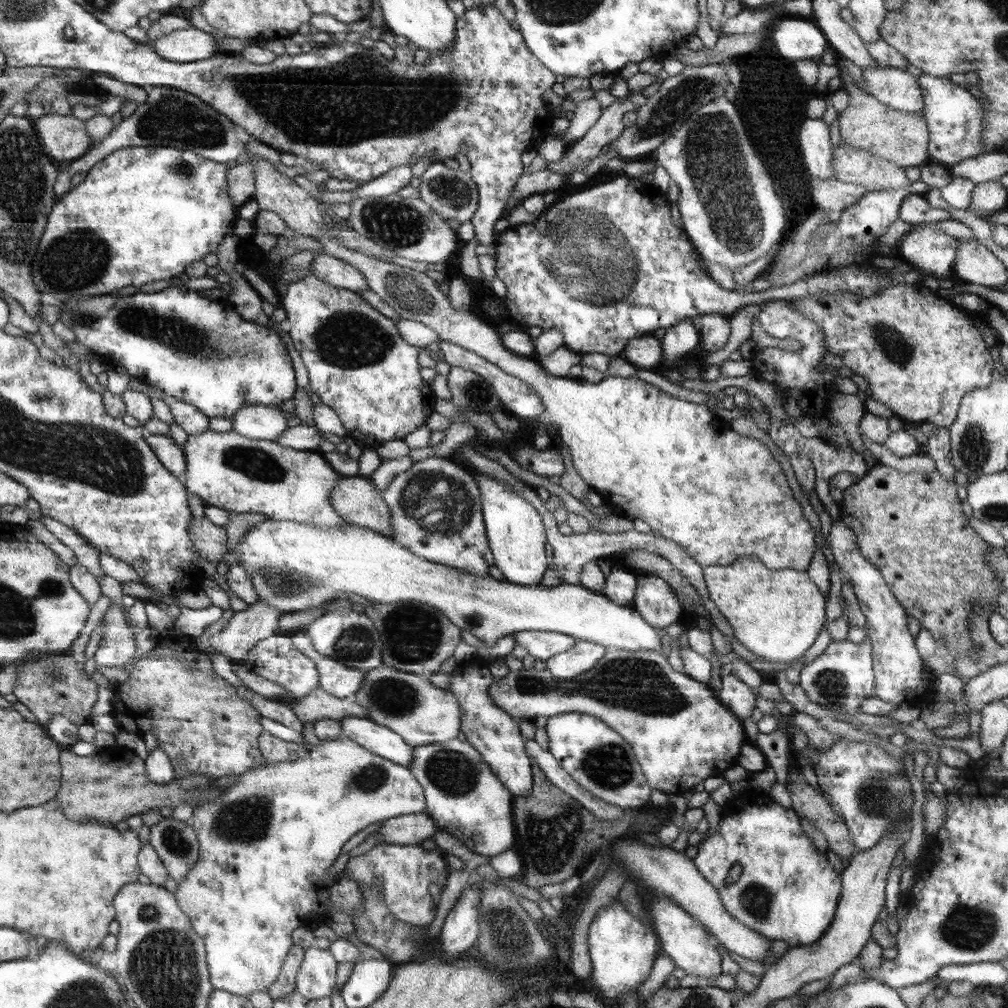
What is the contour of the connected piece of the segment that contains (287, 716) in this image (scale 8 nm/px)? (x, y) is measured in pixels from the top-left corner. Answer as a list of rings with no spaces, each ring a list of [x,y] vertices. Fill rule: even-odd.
[[[235,686],[235,692],[239,693],[239,696],[250,700],[251,704],[266,718],[270,720],[276,720],[284,726],[296,731],[303,731],[304,723],[297,717],[297,714],[291,709],[291,705],[279,700],[274,700],[257,692],[250,690],[248,687]]]

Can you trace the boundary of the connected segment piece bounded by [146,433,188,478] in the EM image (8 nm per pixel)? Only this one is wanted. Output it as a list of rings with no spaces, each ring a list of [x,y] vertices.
[[[151,433],[147,444],[158,454],[160,462],[170,470],[176,477],[181,477],[187,471],[187,456],[180,445],[168,435],[157,435]]]

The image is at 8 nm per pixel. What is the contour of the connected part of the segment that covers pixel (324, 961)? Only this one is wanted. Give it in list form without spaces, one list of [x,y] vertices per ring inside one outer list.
[[[313,946],[305,950],[305,956],[296,976],[296,991],[309,1002],[330,998],[336,985],[339,962],[328,949]]]

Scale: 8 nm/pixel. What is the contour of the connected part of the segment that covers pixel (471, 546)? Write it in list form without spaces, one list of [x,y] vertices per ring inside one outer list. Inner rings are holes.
[[[424,458],[414,463],[406,472],[394,478],[383,493],[383,500],[391,506],[392,526],[396,534],[393,539],[404,548],[411,549],[424,560],[448,565],[464,572],[488,575],[488,568],[495,566],[494,553],[491,551],[483,520],[482,493],[472,474],[450,458]]]

